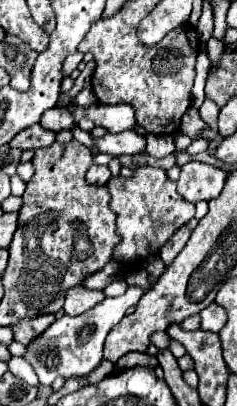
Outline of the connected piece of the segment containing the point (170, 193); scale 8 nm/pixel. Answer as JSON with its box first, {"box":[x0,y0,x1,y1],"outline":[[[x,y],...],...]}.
{"box":[106,166,194,264],"outline":[[[144,166],[138,168],[132,178],[110,178],[106,186],[112,196],[110,206],[118,216],[118,234],[122,236],[122,242],[114,248],[114,260],[120,264],[134,264],[156,254],[180,226],[194,218],[194,206],[182,200],[176,192],[176,182],[168,180],[162,168]]]}

